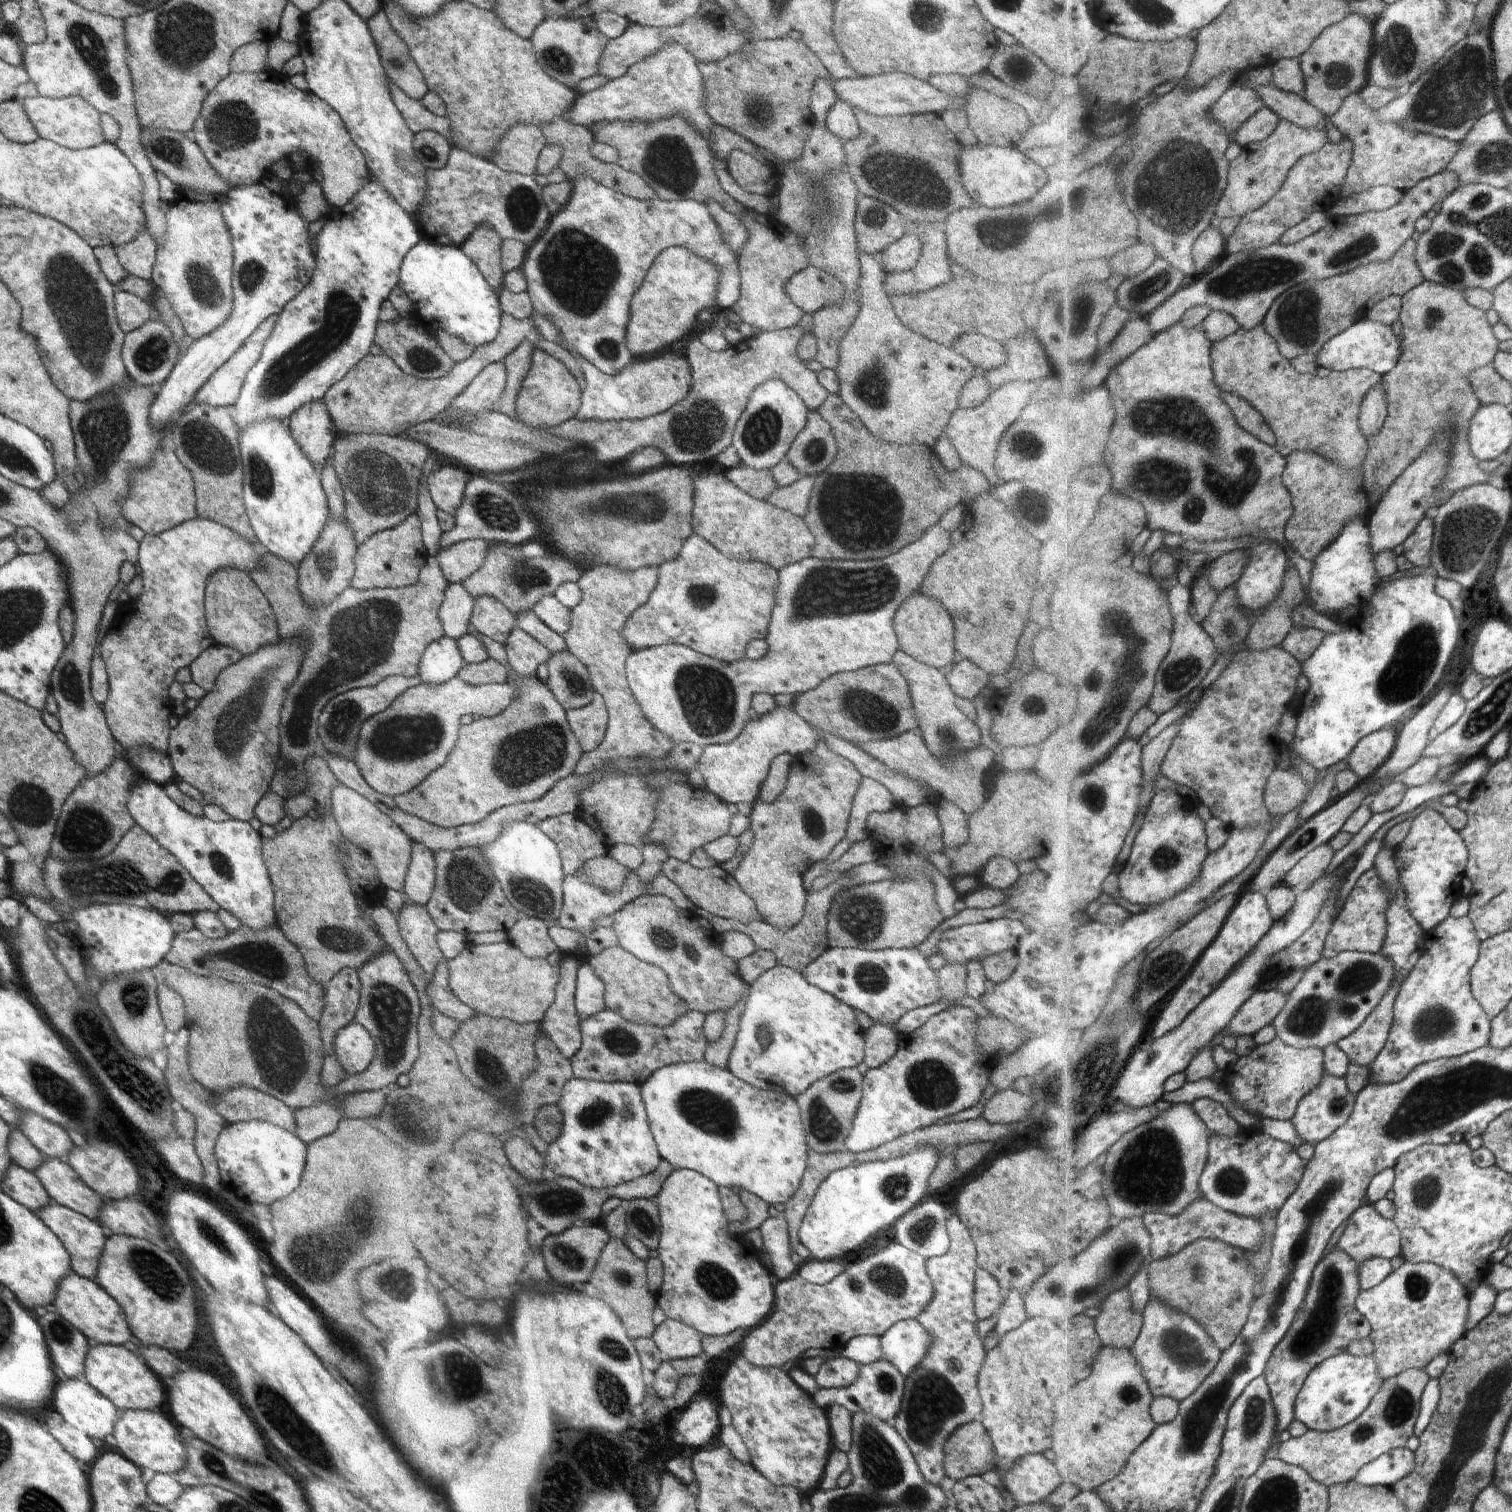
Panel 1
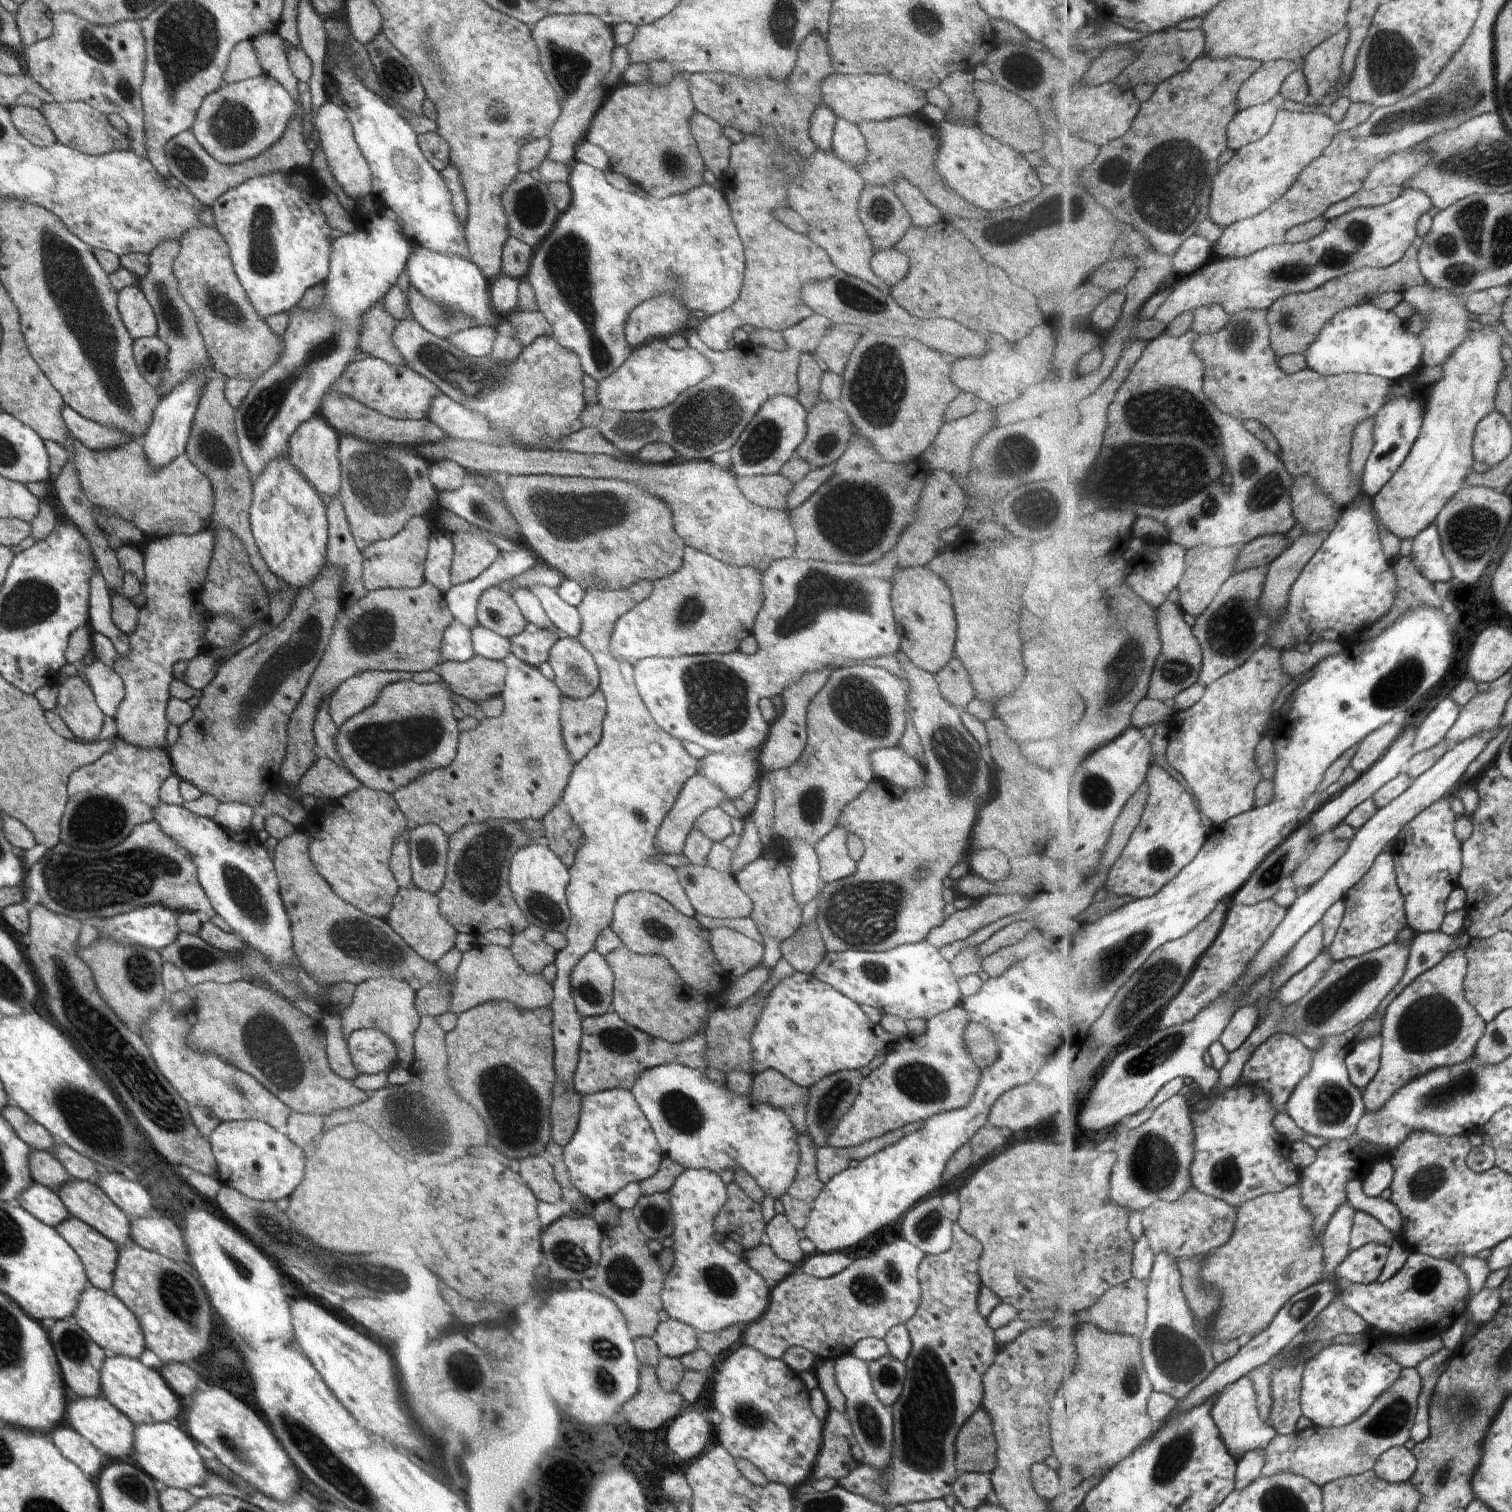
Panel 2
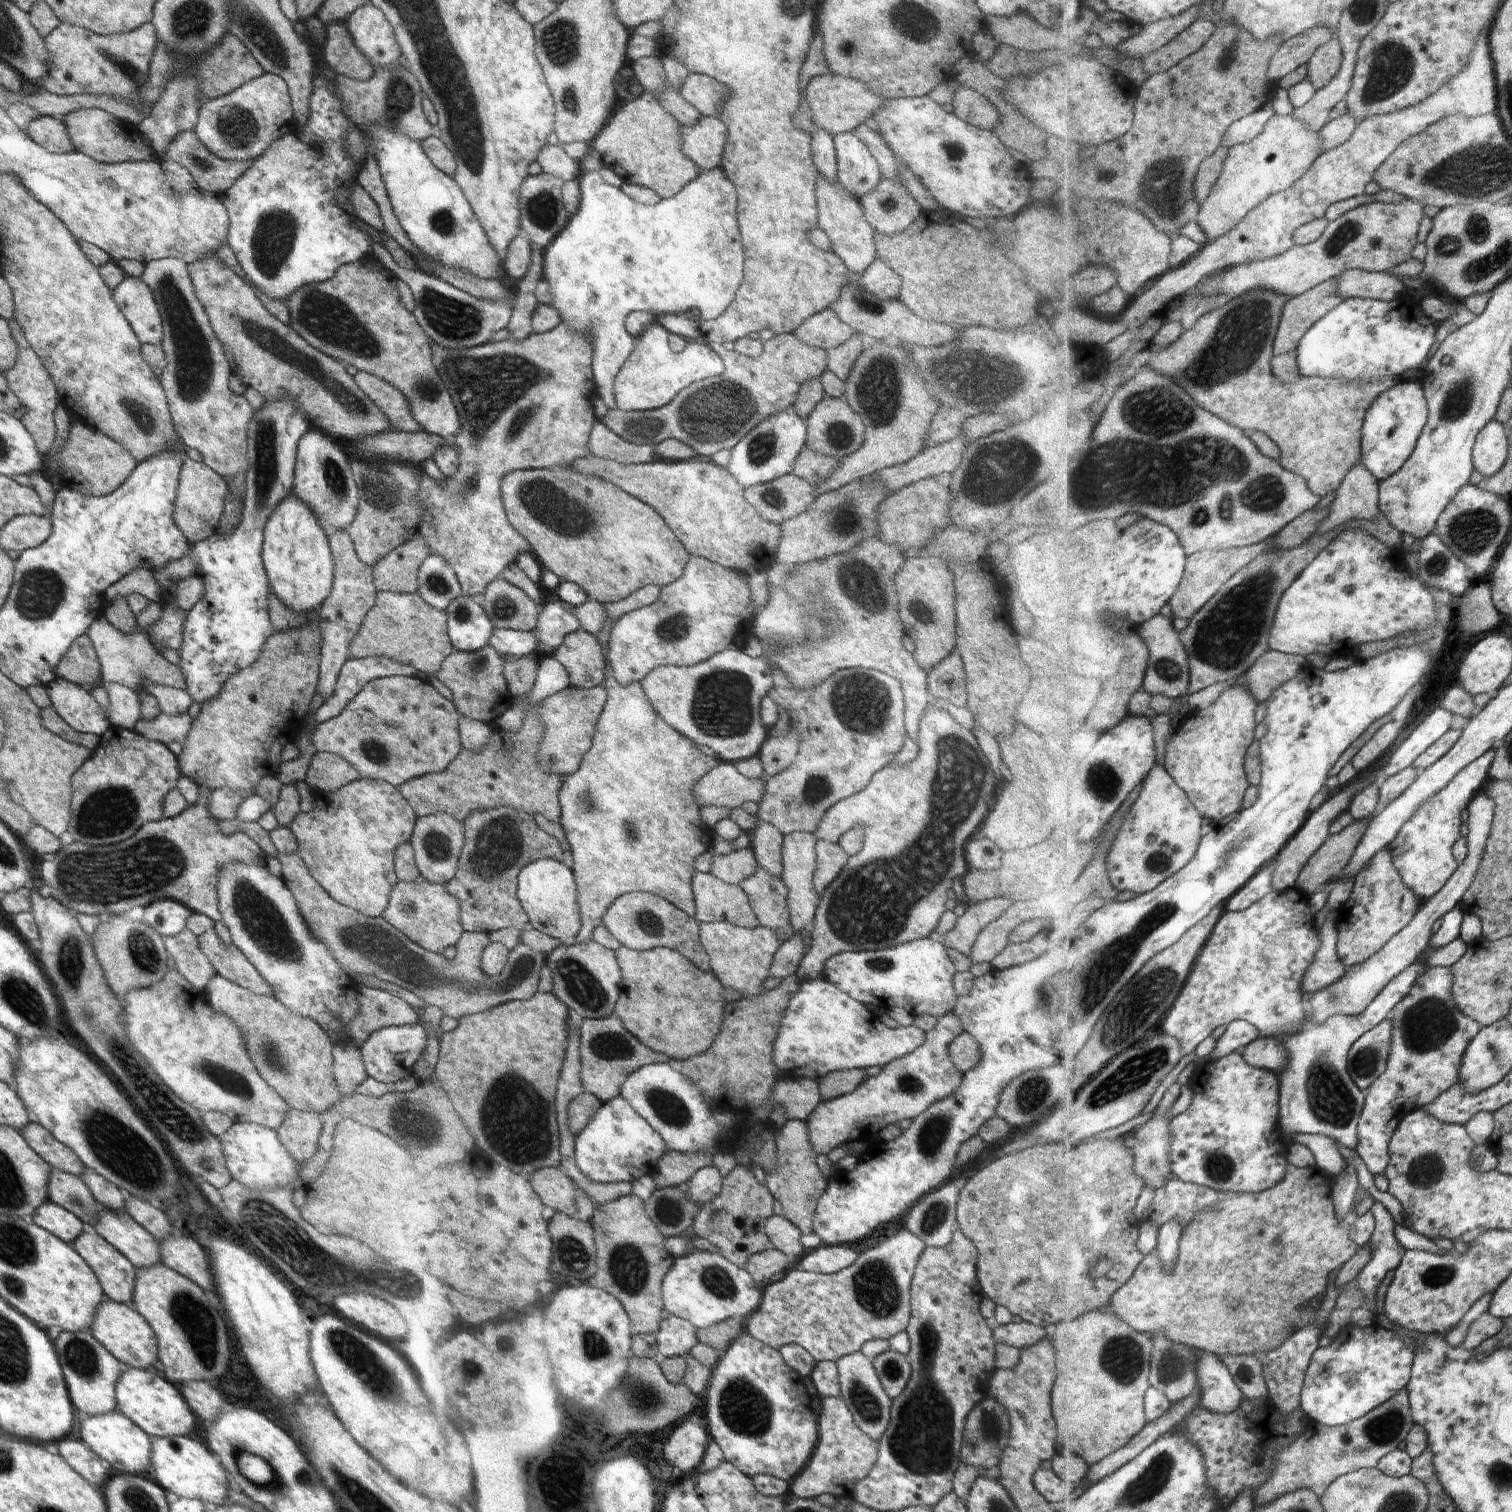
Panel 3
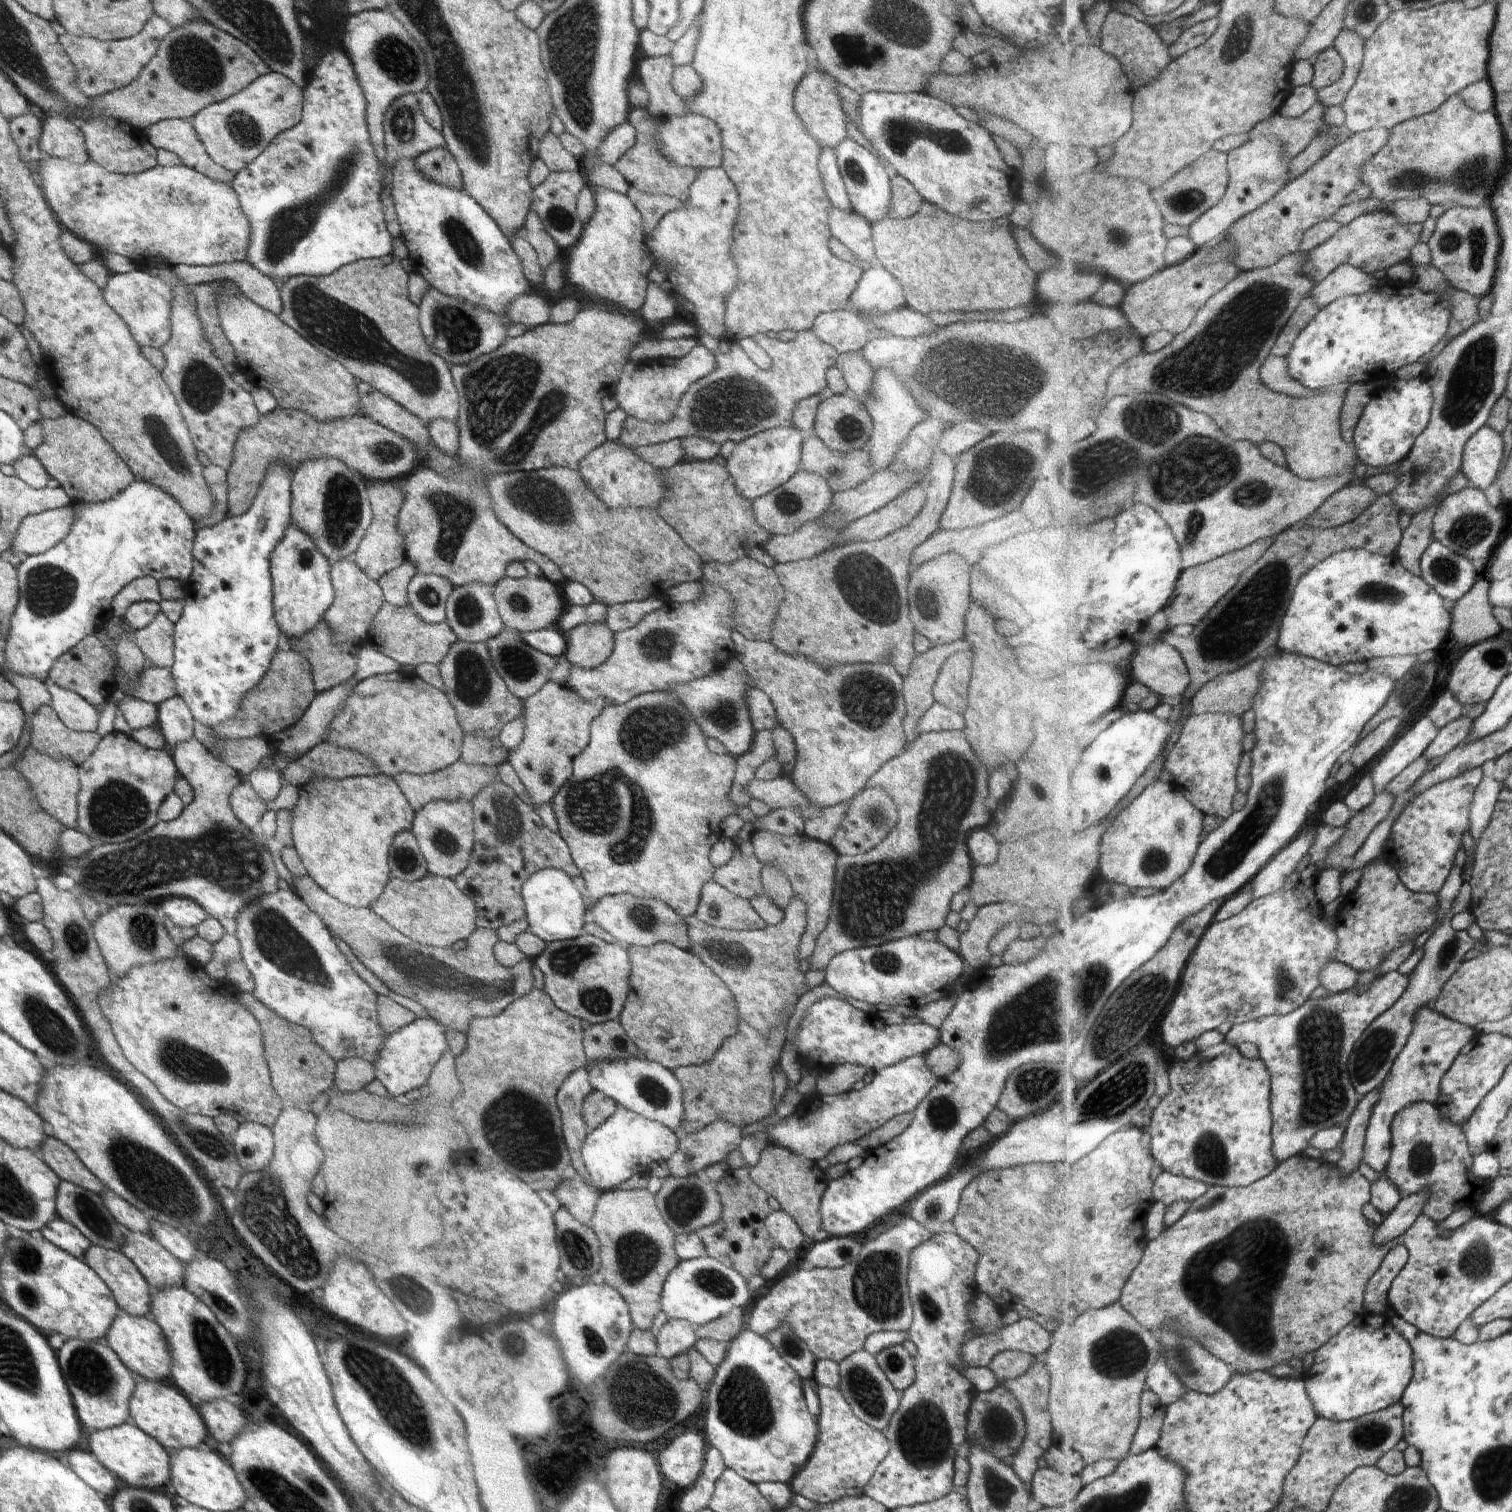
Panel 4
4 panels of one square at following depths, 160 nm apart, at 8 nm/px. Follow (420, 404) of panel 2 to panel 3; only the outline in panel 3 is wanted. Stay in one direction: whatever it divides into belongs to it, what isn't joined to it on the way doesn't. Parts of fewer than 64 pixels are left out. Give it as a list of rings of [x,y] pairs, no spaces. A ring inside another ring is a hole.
[[[358,371],[353,379],[384,413],[386,420],[394,429],[405,433],[422,431],[422,426],[412,416],[408,401],[395,386],[380,377],[362,371]]]

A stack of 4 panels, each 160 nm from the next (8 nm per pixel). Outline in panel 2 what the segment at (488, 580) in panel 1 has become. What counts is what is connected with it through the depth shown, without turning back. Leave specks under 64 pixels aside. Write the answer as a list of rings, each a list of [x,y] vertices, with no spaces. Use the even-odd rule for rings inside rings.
[[[544,563],[542,565],[533,566],[527,571],[524,571],[521,575],[504,581],[498,587],[511,596],[511,592],[518,587],[521,589],[532,589],[536,585],[546,585],[555,589],[560,586],[563,580],[564,578],[561,572],[558,572],[556,569]]]

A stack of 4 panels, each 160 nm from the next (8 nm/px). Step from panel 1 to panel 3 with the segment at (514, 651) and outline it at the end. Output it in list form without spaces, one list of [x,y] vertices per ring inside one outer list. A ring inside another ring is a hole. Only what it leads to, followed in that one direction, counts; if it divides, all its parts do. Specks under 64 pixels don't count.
[[[562,599],[551,603],[547,602],[540,609],[537,627],[533,630],[539,640],[539,657],[550,656],[558,648],[567,634],[582,629],[579,618],[571,611],[575,606]]]

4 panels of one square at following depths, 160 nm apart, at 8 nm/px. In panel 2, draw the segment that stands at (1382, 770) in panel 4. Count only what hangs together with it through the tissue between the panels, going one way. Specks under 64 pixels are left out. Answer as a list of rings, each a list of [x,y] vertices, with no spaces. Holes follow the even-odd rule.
[[[1452,696],[1440,702],[1420,725],[1419,735],[1415,742],[1415,751],[1418,753],[1434,748],[1446,739],[1452,727],[1459,721],[1463,706],[1458,704]]]

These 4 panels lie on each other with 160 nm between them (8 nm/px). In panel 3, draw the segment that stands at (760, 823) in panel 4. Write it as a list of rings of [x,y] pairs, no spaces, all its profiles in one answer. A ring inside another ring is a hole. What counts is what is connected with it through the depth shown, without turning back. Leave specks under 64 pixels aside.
[[[864,667],[838,670],[814,688],[793,687],[782,669],[773,674],[772,688],[768,692],[777,705],[780,704],[797,726],[799,751],[792,766],[771,777],[764,777],[765,795],[759,802],[756,814],[748,814],[741,807],[733,808],[729,818],[741,830],[752,832],[762,821],[773,824],[783,835],[791,832],[814,834],[825,812],[838,801],[866,788],[872,776],[888,765],[903,749],[907,735],[905,727],[905,700],[899,680],[876,669]]]

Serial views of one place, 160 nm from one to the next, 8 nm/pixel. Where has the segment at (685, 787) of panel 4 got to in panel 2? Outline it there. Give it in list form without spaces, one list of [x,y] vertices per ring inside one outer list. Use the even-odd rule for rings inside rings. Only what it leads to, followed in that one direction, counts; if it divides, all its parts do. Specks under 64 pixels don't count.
[[[645,580],[620,591],[588,589],[582,602],[577,606],[581,616],[581,631],[576,638],[588,650],[590,656],[594,657],[597,664],[599,689],[605,696],[607,711],[603,720],[600,742],[589,750],[580,762],[574,764],[561,796],[565,811],[583,834],[581,847],[575,852],[574,864],[569,868],[570,880],[566,896],[571,919],[565,934],[566,945],[556,953],[553,962],[557,968],[557,976],[553,982],[553,999],[550,1004],[555,1048],[553,1067],[556,1080],[562,1080],[565,1086],[570,1088],[573,1088],[573,1074],[579,1061],[582,1016],[572,998],[569,976],[572,968],[587,952],[596,949],[602,956],[606,956],[623,944],[610,928],[617,898],[629,892],[648,891],[661,896],[686,916],[693,917],[697,913],[690,904],[686,891],[678,882],[677,870],[662,860],[661,850],[657,845],[657,834],[684,783],[697,773],[696,766],[699,759],[690,756],[680,739],[670,736],[654,722],[635,687],[634,667],[627,660],[613,655],[610,650],[612,631],[616,621],[639,602],[646,600],[652,589],[653,582]]]

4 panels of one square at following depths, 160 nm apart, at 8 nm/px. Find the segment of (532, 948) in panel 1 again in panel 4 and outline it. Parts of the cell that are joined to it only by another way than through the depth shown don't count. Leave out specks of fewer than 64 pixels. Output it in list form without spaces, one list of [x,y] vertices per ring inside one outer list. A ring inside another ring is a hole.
[[[308,874],[293,877],[293,883],[296,894],[319,916],[332,936],[343,940],[392,993],[419,1002],[444,1028],[466,1035],[472,1019],[498,1016],[511,1002],[534,988],[533,960],[526,958],[510,968],[496,960],[493,950],[500,940],[494,929],[478,927],[468,938],[466,948],[460,950],[419,945],[378,918],[372,909],[351,907],[330,896]]]

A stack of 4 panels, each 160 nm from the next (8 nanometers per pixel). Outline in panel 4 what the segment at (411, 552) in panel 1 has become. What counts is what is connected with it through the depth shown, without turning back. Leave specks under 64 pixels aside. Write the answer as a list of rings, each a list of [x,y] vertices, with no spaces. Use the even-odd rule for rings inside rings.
[[[405,560],[398,568],[392,569],[381,576],[377,583],[382,589],[385,602],[389,602],[395,607],[408,606],[407,588],[416,574],[416,567],[410,561]]]

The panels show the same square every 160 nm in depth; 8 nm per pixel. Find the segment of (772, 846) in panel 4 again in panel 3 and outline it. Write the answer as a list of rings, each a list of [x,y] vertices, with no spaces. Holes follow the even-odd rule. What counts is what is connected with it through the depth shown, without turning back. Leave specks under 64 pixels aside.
[[[818,839],[815,842],[813,885],[819,898],[848,862],[848,855],[838,843]],[[797,933],[792,938],[792,943],[784,941],[775,952],[770,965],[769,976],[786,978],[787,976],[799,974],[800,964],[805,952],[808,950],[805,942],[808,933]]]

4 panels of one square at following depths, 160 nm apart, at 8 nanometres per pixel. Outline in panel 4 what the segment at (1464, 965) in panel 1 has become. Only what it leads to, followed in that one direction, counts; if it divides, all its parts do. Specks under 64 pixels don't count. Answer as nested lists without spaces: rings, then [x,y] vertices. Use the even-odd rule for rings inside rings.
[[[1436,1006],[1423,1008],[1417,1015],[1414,1032],[1382,1085],[1381,1099],[1374,1109],[1367,1134],[1365,1162],[1381,1174],[1386,1173],[1393,1155],[1393,1124],[1398,1113],[1417,1102],[1434,1103],[1441,1097],[1442,1083],[1464,1047],[1478,1034],[1475,1027],[1440,1013]]]

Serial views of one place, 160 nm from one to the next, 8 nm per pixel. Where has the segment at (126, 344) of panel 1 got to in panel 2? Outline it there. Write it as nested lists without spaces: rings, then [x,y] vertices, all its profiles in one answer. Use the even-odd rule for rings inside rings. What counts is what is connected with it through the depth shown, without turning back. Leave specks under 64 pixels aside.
[[[156,337],[135,339],[133,351],[140,374],[159,392],[159,384],[166,370],[168,347]]]

